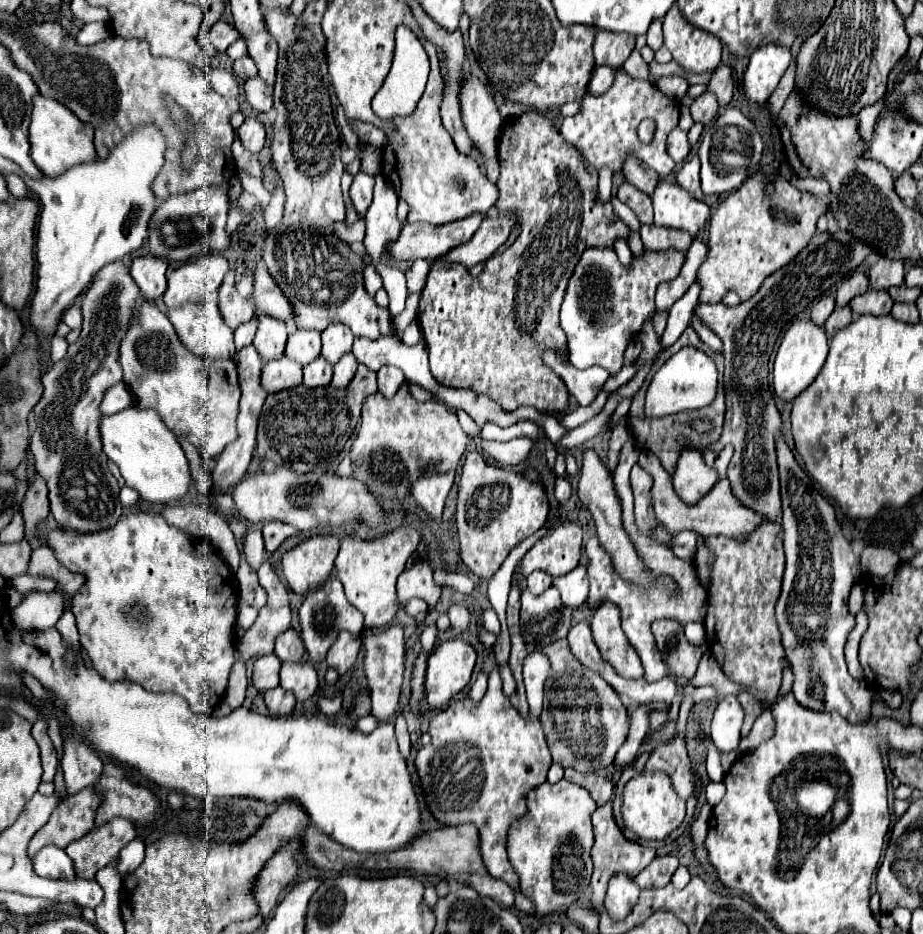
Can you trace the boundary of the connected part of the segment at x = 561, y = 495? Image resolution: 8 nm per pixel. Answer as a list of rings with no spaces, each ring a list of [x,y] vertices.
[[[556,477],[556,485],[554,485],[554,495],[558,501],[568,501],[572,493],[572,485],[566,477]]]

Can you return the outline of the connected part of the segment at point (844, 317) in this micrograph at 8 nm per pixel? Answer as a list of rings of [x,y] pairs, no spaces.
[[[842,307],[842,309],[834,309],[832,311],[832,317],[828,317],[828,321],[824,323],[824,329],[826,329],[826,335],[828,339],[832,339],[840,329],[844,329],[848,323],[852,321],[852,311],[850,307]]]

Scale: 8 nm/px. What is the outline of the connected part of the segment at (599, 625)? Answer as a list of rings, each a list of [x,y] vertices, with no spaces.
[[[602,603],[592,619],[592,635],[602,653],[602,657],[620,673],[624,679],[642,679],[644,669],[638,653],[628,643],[622,627],[620,627],[620,611],[612,603]]]

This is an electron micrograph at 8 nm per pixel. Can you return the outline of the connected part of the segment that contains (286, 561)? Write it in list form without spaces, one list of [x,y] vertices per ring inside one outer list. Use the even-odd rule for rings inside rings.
[[[310,537],[304,543],[290,549],[288,553],[284,553],[282,569],[284,569],[284,577],[288,581],[288,587],[296,595],[306,595],[312,589],[318,589],[334,571],[334,559],[338,555],[338,547],[340,547],[338,537]]]

